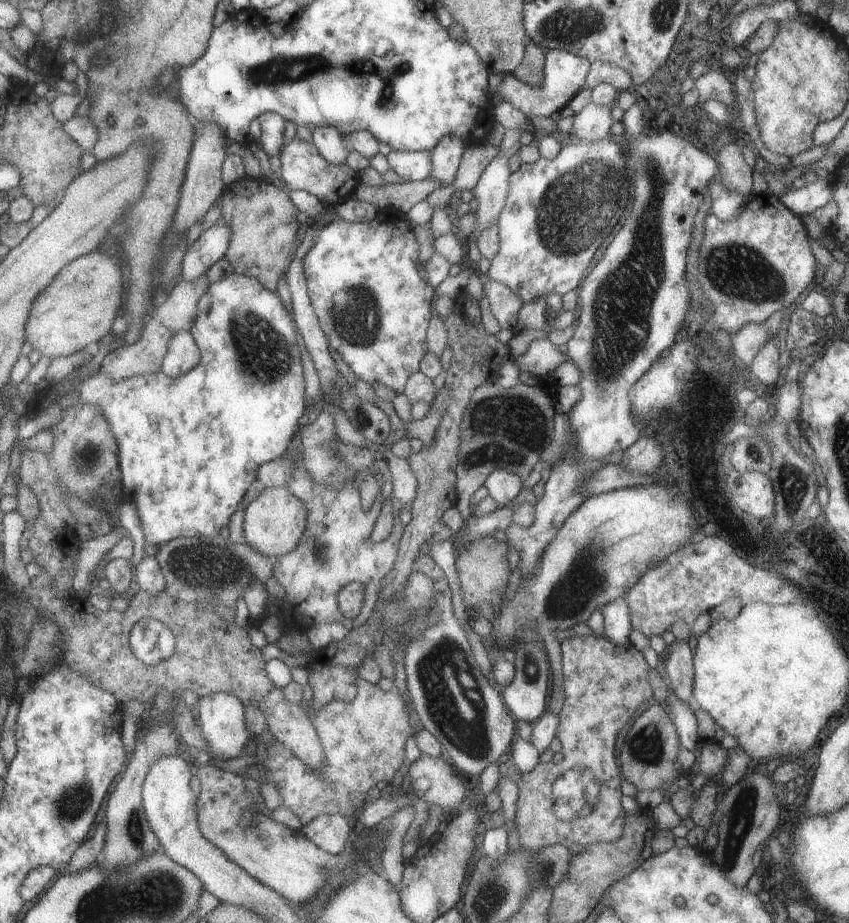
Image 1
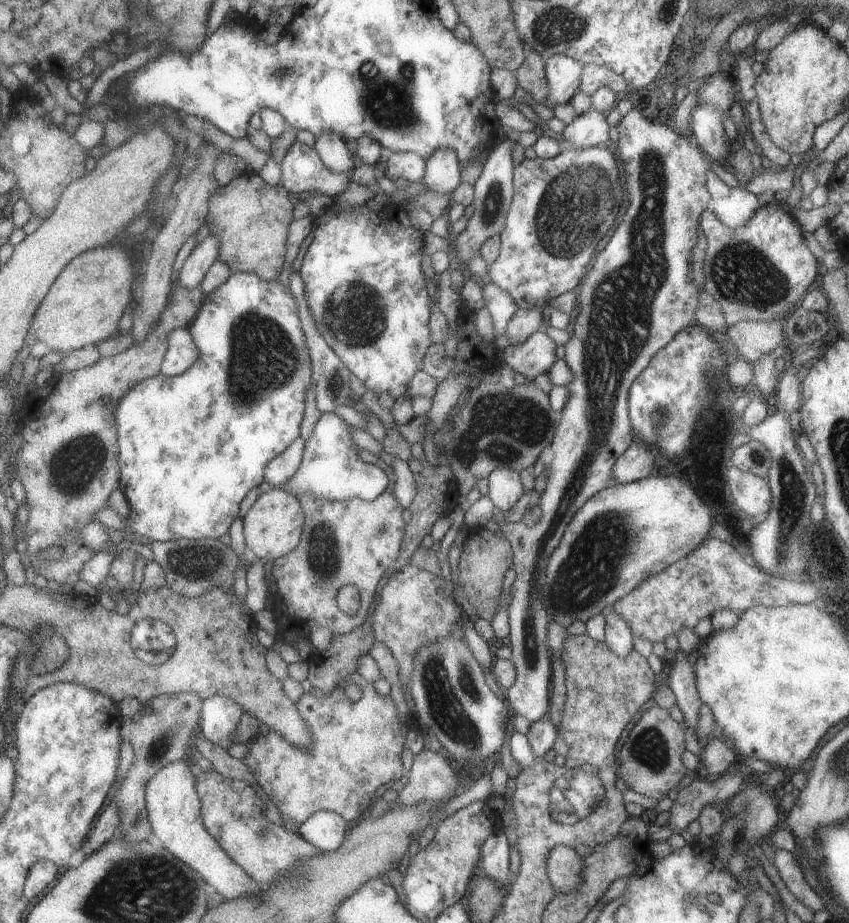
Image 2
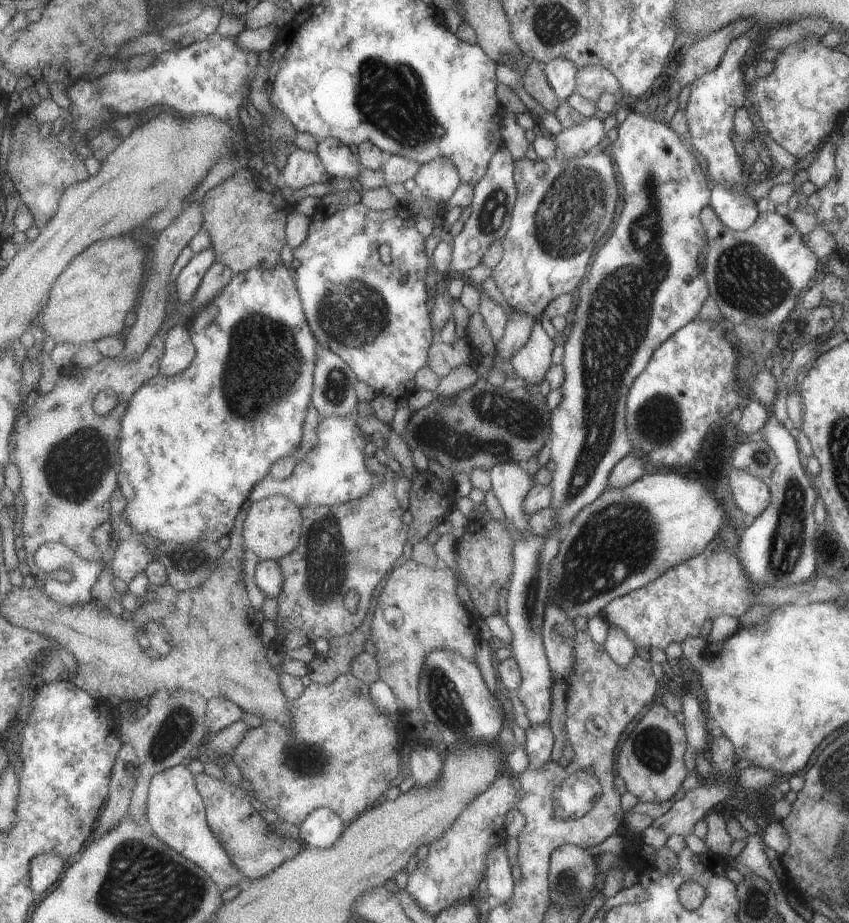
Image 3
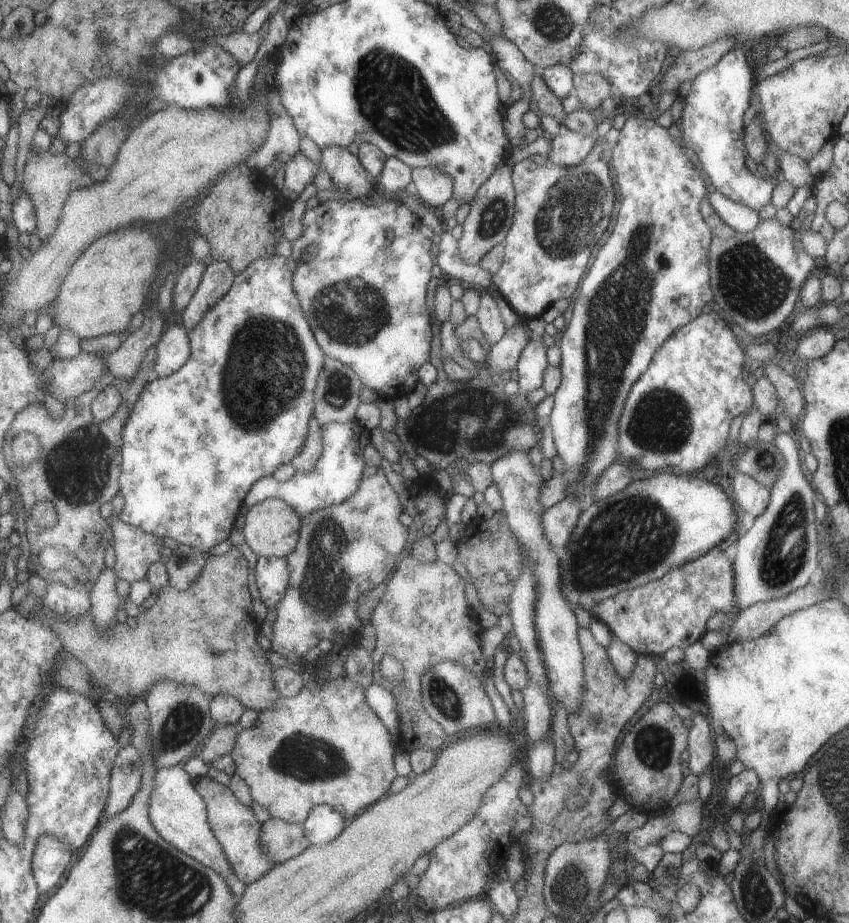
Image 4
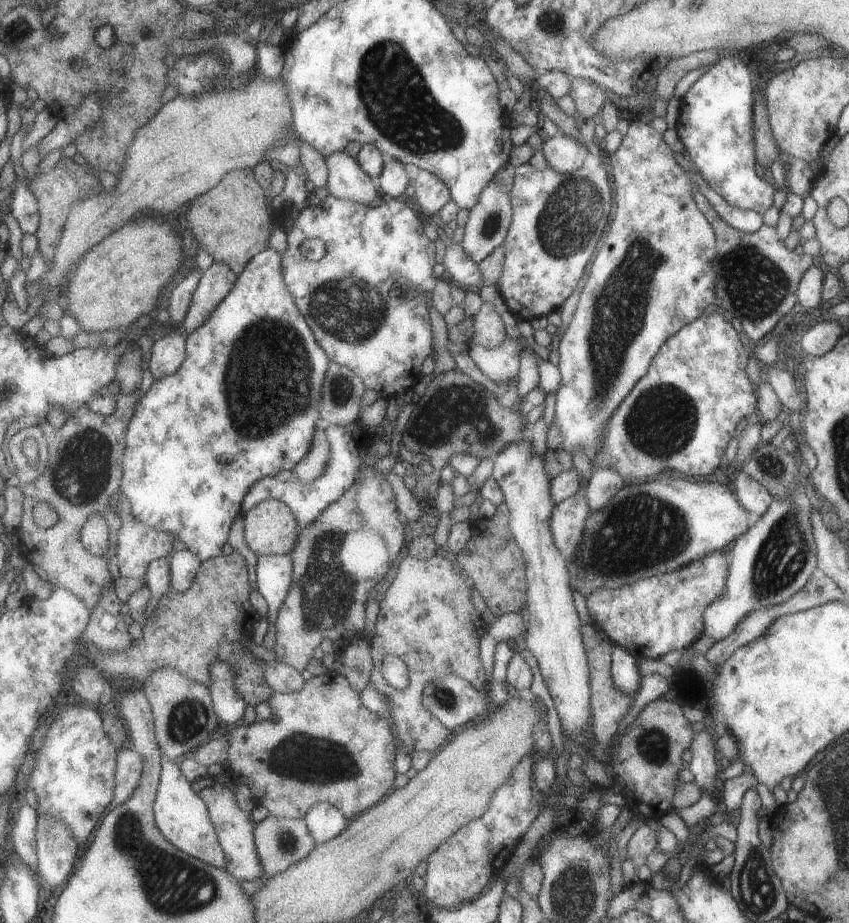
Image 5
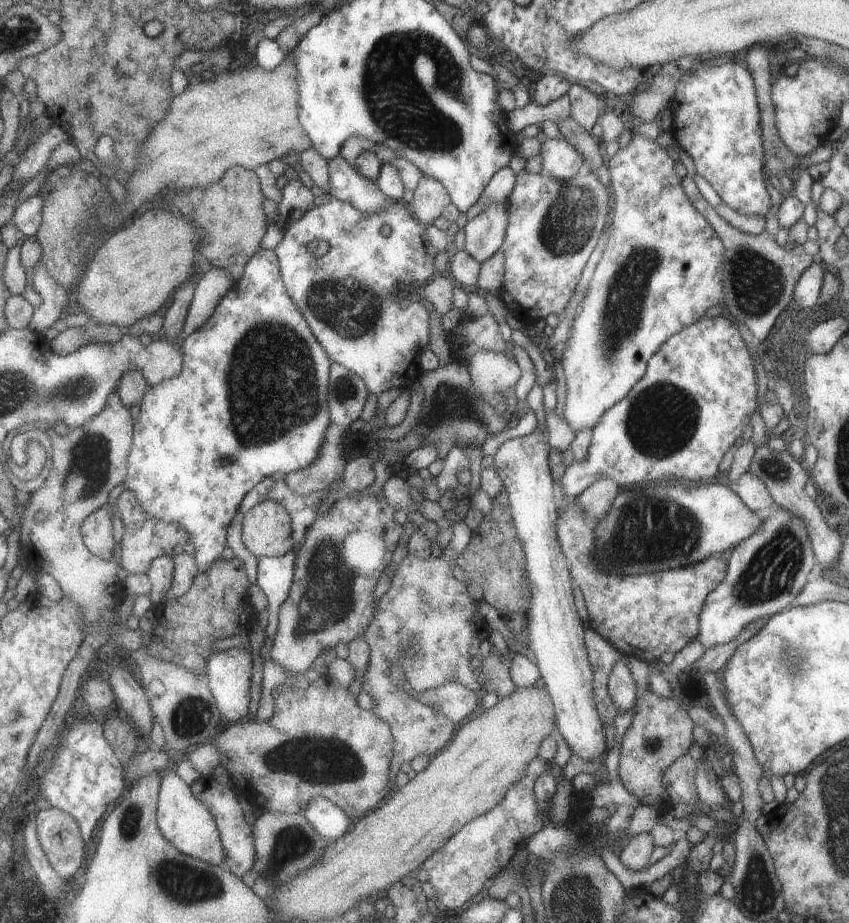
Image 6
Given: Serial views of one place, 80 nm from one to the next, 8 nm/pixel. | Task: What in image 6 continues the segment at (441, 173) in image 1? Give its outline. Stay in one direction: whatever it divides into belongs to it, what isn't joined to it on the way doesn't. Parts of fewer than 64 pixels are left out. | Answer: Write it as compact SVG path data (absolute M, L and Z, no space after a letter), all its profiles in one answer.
M425 175L413 192L410 211L427 226L432 225L452 203L448 188L436 178Z

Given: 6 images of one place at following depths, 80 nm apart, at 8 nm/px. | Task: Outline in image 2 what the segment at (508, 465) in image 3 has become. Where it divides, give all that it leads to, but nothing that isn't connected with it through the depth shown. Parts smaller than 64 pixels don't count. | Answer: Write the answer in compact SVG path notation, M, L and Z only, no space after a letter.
M500 468L491 471L486 477L488 480L487 496L503 513L509 512L523 494L519 473L510 468Z

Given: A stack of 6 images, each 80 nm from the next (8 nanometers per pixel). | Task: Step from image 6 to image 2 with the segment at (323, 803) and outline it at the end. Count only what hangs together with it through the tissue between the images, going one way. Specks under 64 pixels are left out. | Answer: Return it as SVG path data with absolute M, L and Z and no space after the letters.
M317 811L300 825L298 833L322 851L336 851L347 836L347 821L338 812Z

